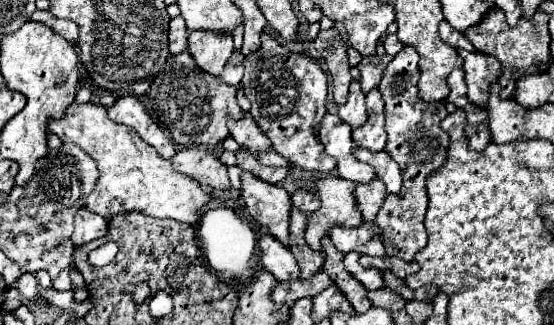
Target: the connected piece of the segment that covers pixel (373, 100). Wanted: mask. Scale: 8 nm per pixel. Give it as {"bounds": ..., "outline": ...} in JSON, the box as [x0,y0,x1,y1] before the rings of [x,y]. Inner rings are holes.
{"bounds":[353,90,387,152],"outline":[[[371,90],[367,94],[367,112],[369,112],[369,120],[353,130],[353,140],[357,146],[379,152],[385,150],[385,142],[387,142],[387,134],[385,134],[385,114],[383,114],[385,102],[379,94],[379,90]]]}

